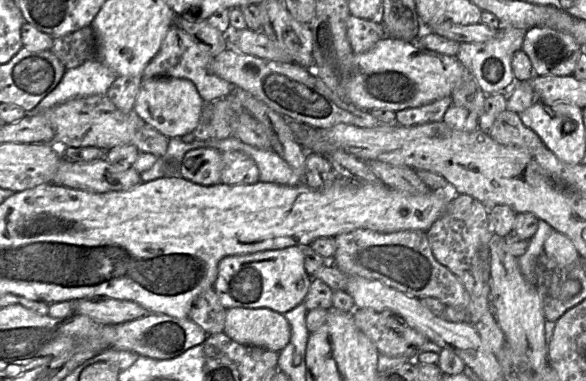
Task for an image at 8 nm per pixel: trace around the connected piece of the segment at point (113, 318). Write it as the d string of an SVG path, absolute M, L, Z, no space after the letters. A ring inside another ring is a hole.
M105 296L76 300L75 311L103 324L119 324L141 318L148 313L136 302Z

